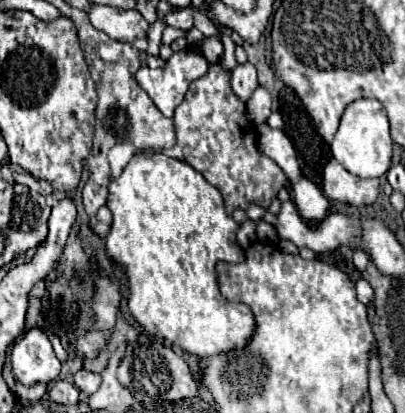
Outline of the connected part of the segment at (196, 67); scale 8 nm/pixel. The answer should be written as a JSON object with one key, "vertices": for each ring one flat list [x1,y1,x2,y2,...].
{"vertices":[[186,47,184,51,172,53,172,57,166,61,164,67,158,67,158,69,140,67,140,69,136,71,136,81,138,81,138,85,148,93,148,97,154,101,154,105,160,109,160,113,162,113,164,117,172,119,172,117,174,117,174,109,182,103,182,97,186,95,190,83,192,83,194,79,204,77,204,75,208,73,208,69,210,69,208,59,206,59,204,55,200,55,200,53,196,53,194,49]]}

